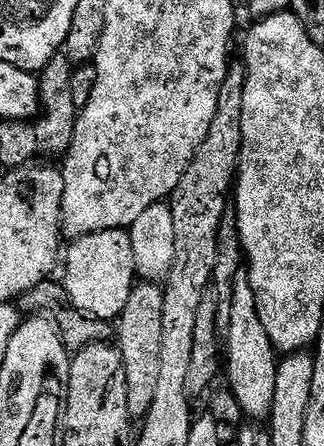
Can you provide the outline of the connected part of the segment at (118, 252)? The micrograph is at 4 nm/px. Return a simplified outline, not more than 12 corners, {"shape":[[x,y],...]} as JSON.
{"shape":[[128,231],[71,240],[62,291],[119,320],[138,282]]}

